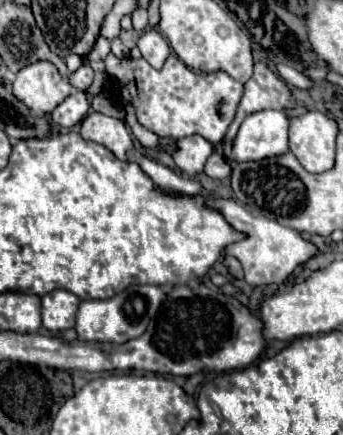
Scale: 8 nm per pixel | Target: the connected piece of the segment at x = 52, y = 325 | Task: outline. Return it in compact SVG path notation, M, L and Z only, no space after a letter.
M53 290L41 298L41 324L49 332L61 332L75 326L79 298L67 290Z

